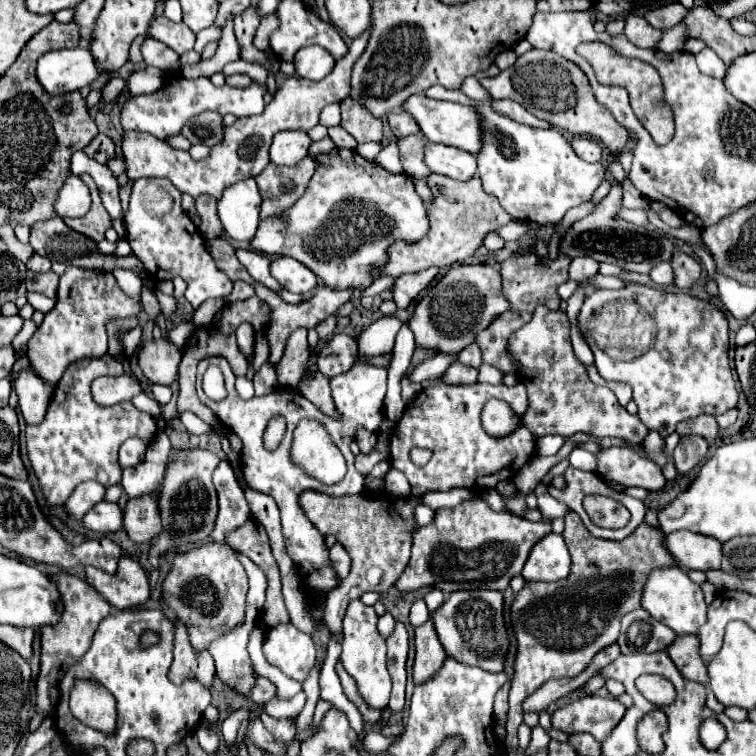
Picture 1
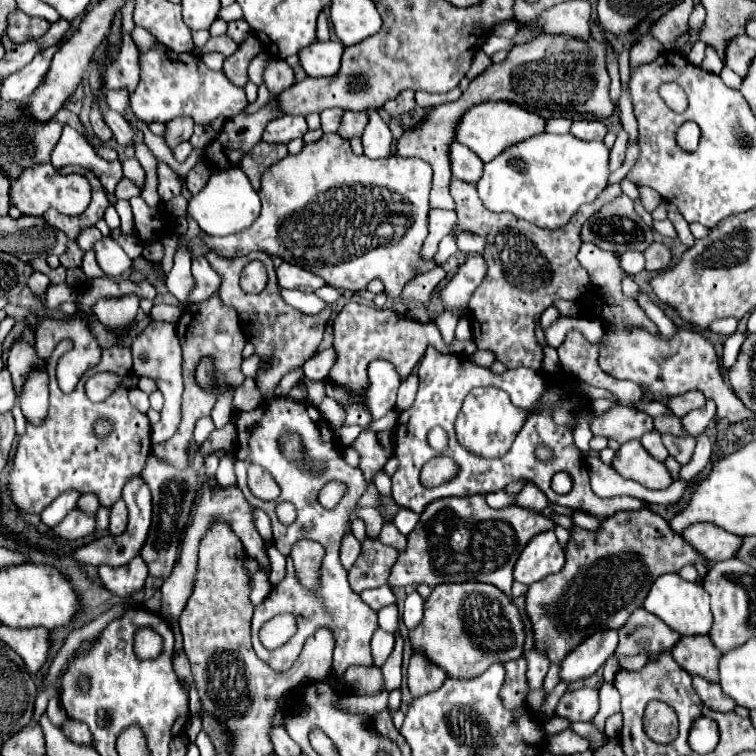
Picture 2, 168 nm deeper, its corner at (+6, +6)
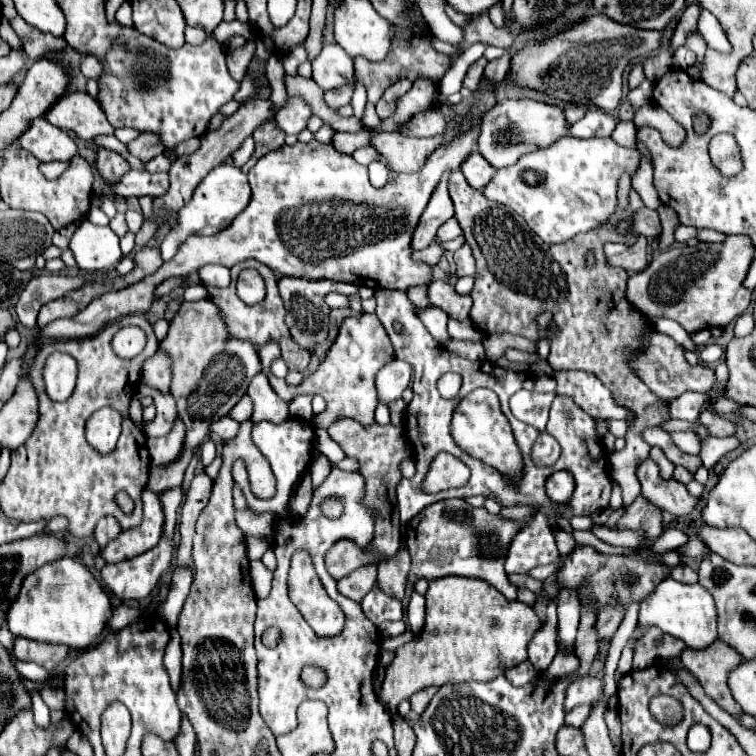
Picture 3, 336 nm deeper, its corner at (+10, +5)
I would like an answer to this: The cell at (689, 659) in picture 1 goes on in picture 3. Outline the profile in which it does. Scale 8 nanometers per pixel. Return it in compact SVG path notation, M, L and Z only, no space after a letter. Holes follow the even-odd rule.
M715 641L707 649L687 649L681 655L681 663L699 679L705 693L729 715L739 719L743 715L741 707L737 707L737 701L733 699L727 677L737 663L743 663L743 657L733 651L733 647L725 645L723 641Z

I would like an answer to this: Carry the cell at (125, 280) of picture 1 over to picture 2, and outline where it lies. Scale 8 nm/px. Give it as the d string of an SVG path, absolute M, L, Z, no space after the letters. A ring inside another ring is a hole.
M105 236L93 248L97 252L97 262L99 262L101 270L109 278L119 278L133 270L133 260L123 252L123 248L117 242L113 242L111 236Z

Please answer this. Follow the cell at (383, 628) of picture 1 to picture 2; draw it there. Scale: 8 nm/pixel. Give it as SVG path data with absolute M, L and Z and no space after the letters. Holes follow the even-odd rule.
M377 628L375 634L373 634L373 640L371 640L371 648L373 648L373 656L375 656L375 662L377 666L381 666L385 660L391 654L394 648L395 638L393 634Z

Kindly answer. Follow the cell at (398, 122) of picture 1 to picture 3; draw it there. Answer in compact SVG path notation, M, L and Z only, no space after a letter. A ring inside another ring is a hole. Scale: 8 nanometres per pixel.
M401 79L401 81L395 81L387 91L385 91L385 95L383 95L383 99L385 101L397 101L401 95L405 95L409 89L411 89L411 81L409 79Z

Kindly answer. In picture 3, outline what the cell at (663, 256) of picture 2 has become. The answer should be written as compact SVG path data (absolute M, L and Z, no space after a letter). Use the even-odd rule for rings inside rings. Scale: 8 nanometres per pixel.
M639 237L635 245L627 247L621 255L607 257L609 265L613 267L623 267L627 273L641 273L649 261L647 261L647 239Z

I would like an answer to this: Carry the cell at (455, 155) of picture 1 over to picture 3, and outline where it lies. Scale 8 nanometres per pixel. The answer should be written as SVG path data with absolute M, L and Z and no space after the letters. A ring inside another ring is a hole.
M473 151L473 153L465 159L465 163L461 165L461 173L465 175L467 183L469 183L473 189L477 189L477 191L485 189L485 185L493 179L495 171L497 171L497 169L491 167L491 165L487 163L487 159L485 159L479 151Z

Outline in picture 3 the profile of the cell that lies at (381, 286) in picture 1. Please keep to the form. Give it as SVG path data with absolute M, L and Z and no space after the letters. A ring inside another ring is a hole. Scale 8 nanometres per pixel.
M449 219L449 221L445 221L445 223L439 227L437 235L439 235L443 241L451 241L451 239L459 237L459 235L461 235L461 227L459 227L457 219Z

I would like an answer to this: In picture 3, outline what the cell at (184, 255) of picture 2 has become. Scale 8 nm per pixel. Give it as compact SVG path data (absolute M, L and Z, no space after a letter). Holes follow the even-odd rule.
M187 285L183 297L185 297L185 301L199 301L199 299L207 299L209 293L203 285Z

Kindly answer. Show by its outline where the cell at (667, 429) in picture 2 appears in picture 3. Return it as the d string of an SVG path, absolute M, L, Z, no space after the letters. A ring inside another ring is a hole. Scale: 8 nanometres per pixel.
M671 433L671 437L681 451L685 451L689 455L699 455L701 441L697 437L693 437L693 433L691 435L689 433Z

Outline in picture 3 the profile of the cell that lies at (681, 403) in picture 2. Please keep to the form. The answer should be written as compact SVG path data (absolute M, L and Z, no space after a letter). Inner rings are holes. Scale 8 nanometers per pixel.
M651 331L649 335L649 347L647 351L631 361L631 367L637 371L637 375L645 381L645 385L661 399L673 401L685 391L699 391L705 395L725 395L725 385L717 387L717 377L715 371L705 367L705 365L689 365L685 359L685 349L677 345L669 335Z

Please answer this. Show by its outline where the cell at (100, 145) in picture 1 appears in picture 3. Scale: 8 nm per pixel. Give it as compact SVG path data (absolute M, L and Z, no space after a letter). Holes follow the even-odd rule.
M107 149L97 151L95 167L107 187L113 187L113 183L119 183L121 175L125 175L125 171L131 171L129 163L119 153L107 151Z

